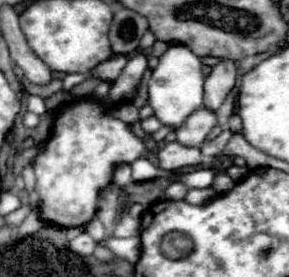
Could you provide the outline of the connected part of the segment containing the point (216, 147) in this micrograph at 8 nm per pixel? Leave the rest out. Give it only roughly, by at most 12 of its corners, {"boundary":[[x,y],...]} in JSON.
{"boundary":[[224,129],[216,139],[204,141],[204,155],[222,155],[232,131]]}

